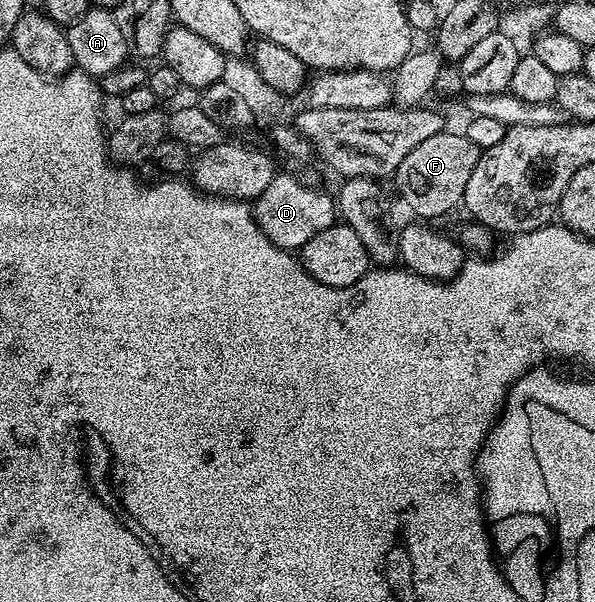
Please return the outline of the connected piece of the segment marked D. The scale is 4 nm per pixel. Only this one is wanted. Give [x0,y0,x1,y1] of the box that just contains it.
[254,174,338,250]

